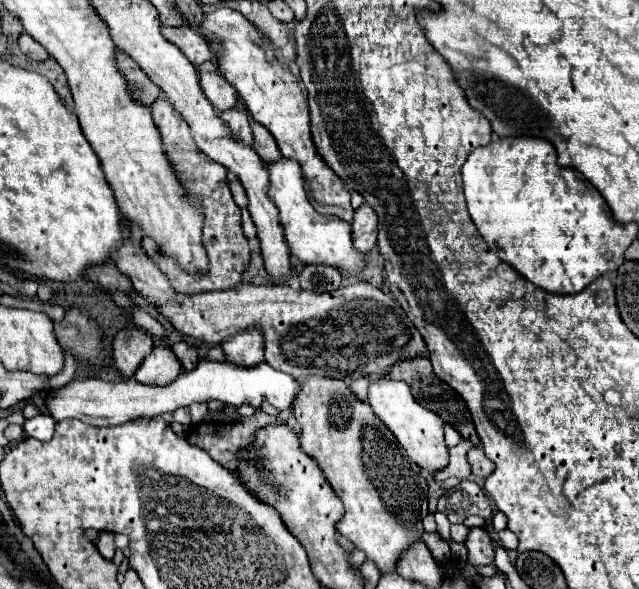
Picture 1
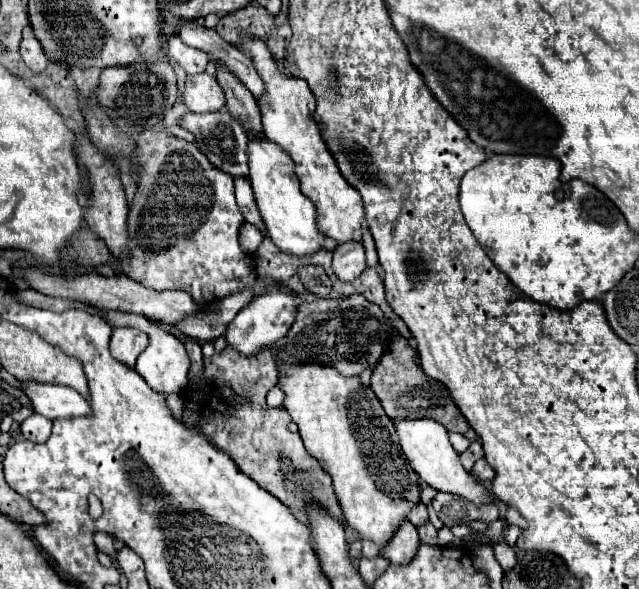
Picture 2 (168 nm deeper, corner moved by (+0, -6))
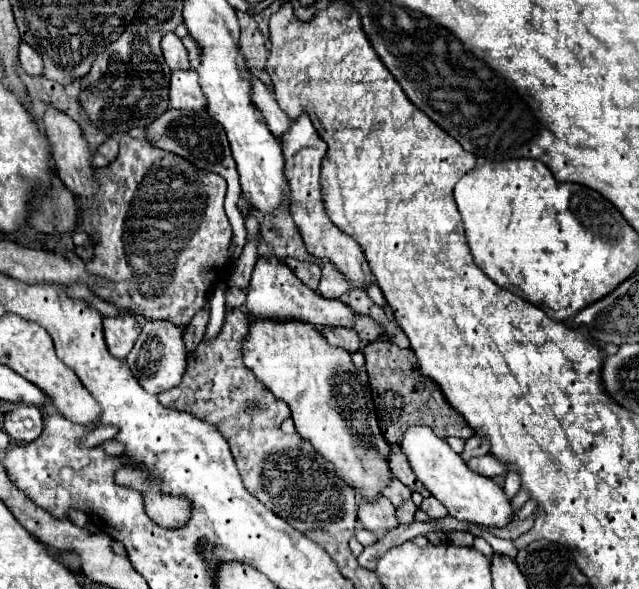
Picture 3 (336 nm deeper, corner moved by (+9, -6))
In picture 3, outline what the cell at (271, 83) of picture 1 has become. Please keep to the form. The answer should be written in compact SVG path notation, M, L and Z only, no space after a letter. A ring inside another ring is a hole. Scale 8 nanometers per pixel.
M301 114L297 120L291 122L289 130L281 134L279 142L285 154L285 176L291 190L291 214L305 240L307 250L317 258L333 262L347 276L353 288L365 288L369 282L373 282L373 274L361 246L351 236L339 232L339 228L335 228L325 210L321 190L321 162L327 154L325 140L321 140L321 136L315 132L309 116Z

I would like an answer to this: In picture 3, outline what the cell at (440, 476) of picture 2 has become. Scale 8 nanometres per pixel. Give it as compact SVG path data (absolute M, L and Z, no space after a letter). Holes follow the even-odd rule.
M427 426L407 428L399 446L407 456L415 476L449 510L453 518L469 520L483 526L505 526L513 520L511 502L505 498L503 488L499 488L491 478L471 472L467 464L461 460L461 456L453 452L443 438L435 436L431 428Z

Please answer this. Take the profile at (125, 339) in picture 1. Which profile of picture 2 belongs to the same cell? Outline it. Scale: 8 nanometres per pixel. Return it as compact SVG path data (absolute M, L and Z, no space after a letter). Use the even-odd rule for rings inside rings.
M114 328L110 338L110 352L118 362L134 366L138 354L148 346L148 336L138 328Z

